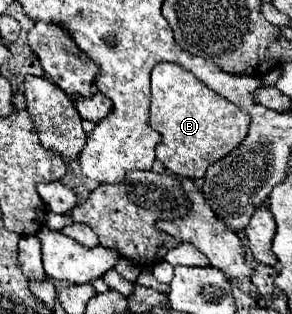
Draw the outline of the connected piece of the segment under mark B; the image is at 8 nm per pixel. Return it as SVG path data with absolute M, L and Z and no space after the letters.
M158 63L152 69L150 125L162 135L156 159L180 177L202 179L206 169L232 153L248 133L248 115L232 101L210 91L196 75L174 63Z

